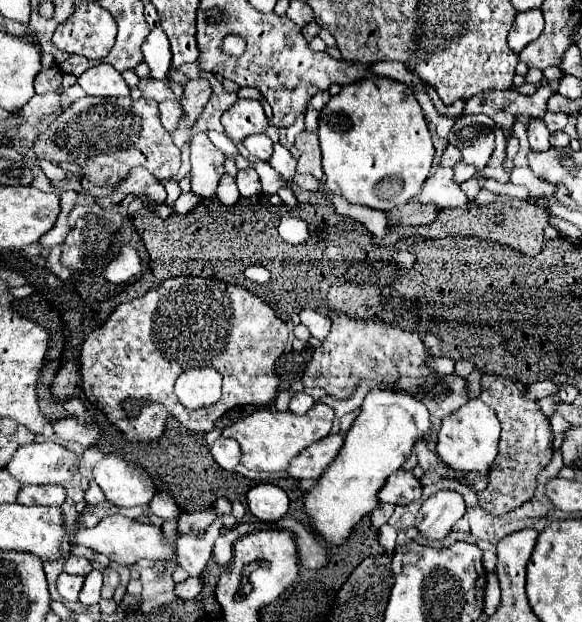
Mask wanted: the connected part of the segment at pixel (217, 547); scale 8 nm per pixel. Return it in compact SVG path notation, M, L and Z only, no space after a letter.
M240 523L238 527L234 527L232 531L224 531L218 535L218 539L214 541L214 551L212 551L212 557L218 565L226 565L228 561L233 558L233 545L234 541L238 541L242 535L246 533L252 533L252 529L258 529L262 527L262 523L250 523L250 525L244 525Z

